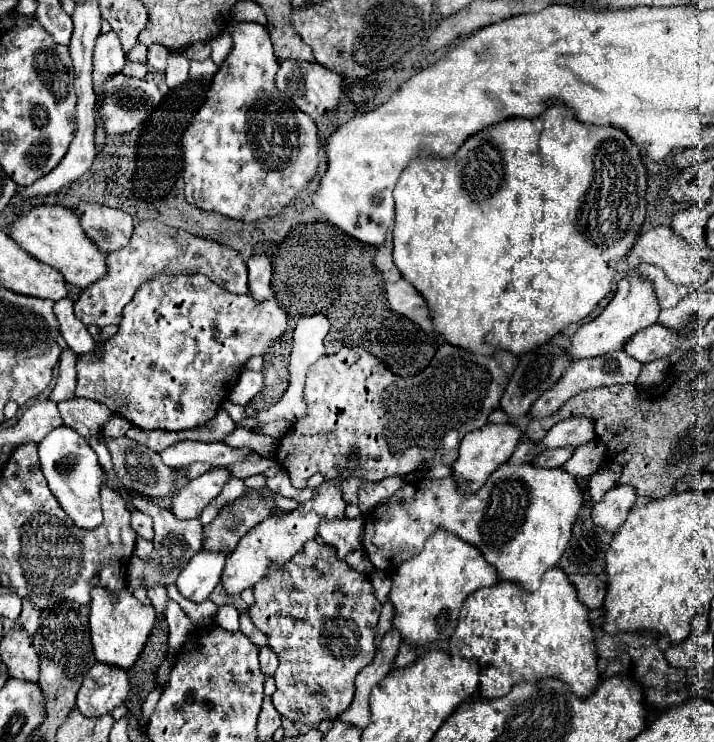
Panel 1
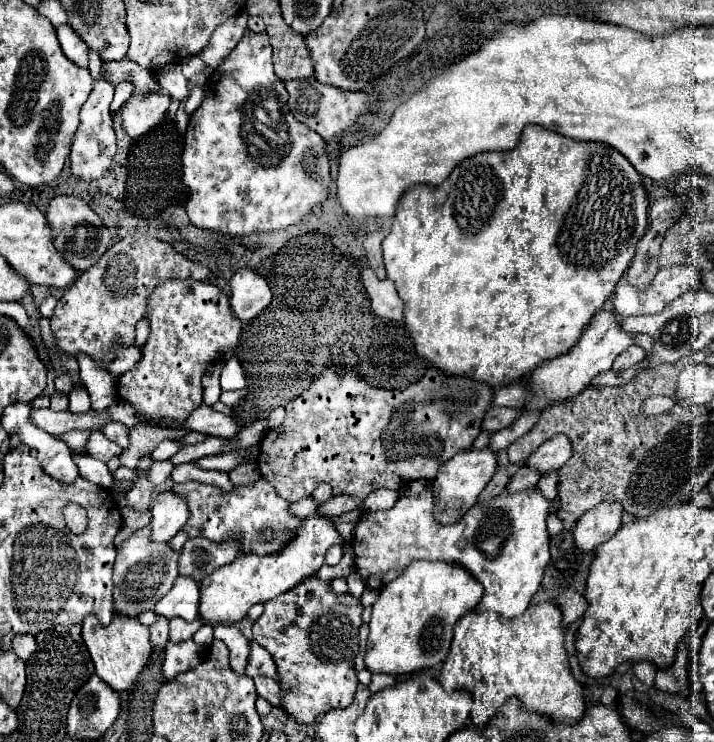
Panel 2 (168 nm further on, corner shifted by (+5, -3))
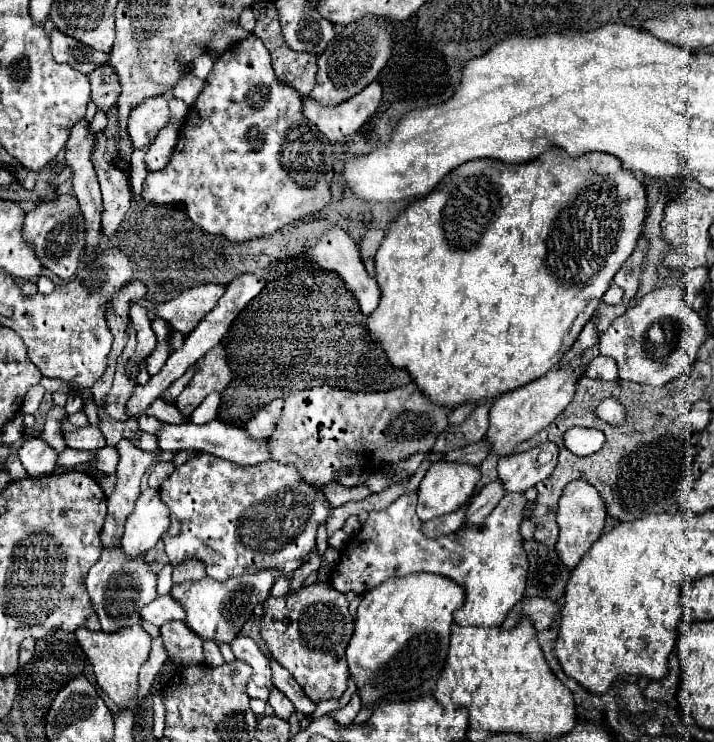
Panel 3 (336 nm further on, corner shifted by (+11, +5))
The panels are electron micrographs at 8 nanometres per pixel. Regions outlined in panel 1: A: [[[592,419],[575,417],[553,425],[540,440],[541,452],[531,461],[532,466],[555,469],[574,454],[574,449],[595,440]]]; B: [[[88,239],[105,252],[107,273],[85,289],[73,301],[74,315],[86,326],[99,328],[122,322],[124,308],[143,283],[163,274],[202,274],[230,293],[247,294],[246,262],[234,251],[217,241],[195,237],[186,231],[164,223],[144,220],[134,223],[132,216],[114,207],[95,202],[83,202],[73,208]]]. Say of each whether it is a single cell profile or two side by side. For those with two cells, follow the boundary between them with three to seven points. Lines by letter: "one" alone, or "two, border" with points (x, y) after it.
A: two, border (573, 449), (568, 446), (561, 446), (541, 450)
B: two, border (134, 223), (129, 240), (121, 248), (107, 254)

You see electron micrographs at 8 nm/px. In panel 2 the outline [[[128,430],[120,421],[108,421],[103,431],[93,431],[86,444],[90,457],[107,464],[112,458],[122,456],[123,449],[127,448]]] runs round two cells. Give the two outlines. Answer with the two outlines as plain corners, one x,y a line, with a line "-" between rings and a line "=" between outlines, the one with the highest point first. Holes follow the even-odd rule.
108,421
102,432
107,439
116,442
125,449
129,444
128,430
130,430
130,427
124,426
120,421
=
93,431
86,444
86,450
90,457
107,464
112,458
120,457
123,447
116,442
107,439
102,431

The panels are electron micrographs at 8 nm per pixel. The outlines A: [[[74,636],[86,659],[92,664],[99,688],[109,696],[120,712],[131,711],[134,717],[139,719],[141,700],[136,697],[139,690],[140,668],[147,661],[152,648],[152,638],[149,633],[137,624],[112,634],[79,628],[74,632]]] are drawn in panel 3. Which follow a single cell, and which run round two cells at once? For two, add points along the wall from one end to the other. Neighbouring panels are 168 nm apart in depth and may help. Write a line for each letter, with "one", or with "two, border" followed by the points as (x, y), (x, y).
A: one

